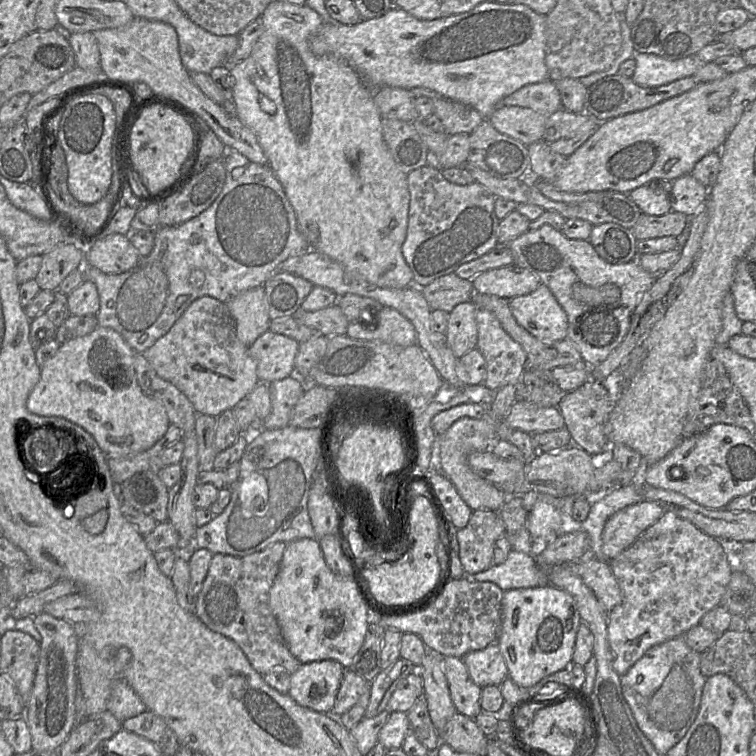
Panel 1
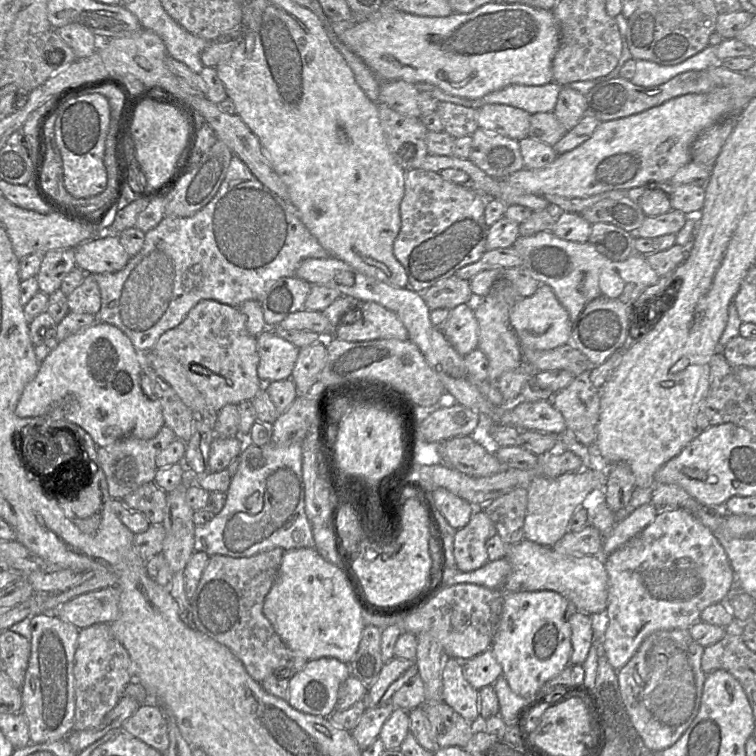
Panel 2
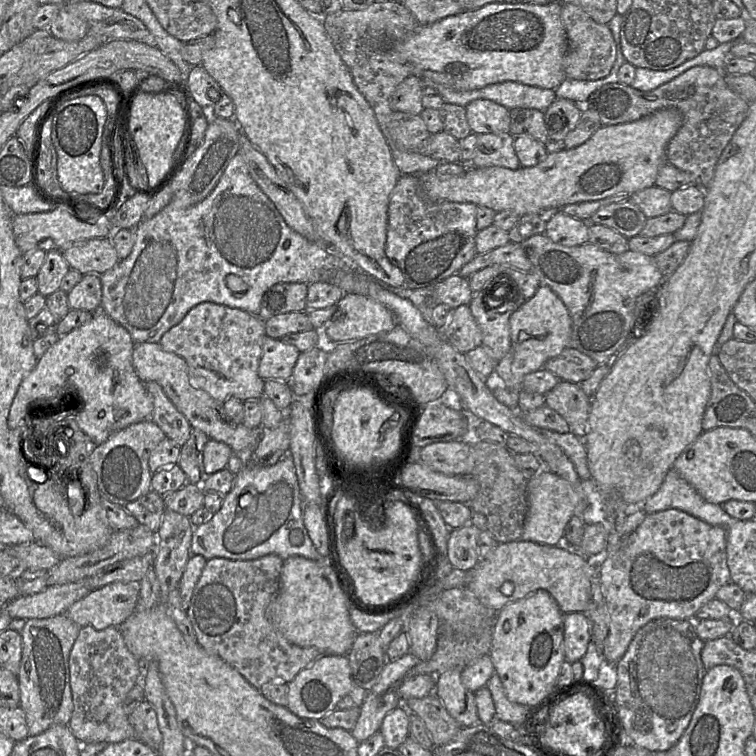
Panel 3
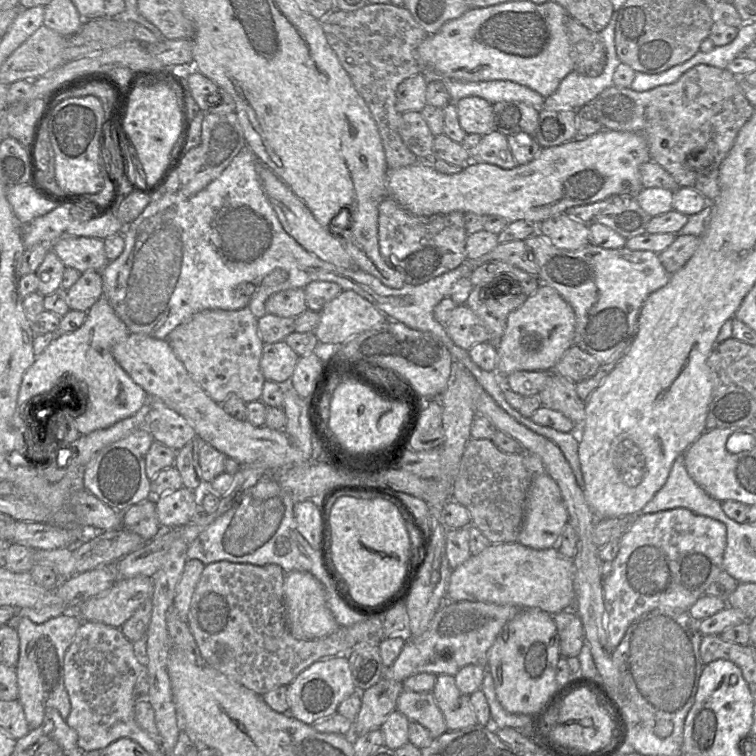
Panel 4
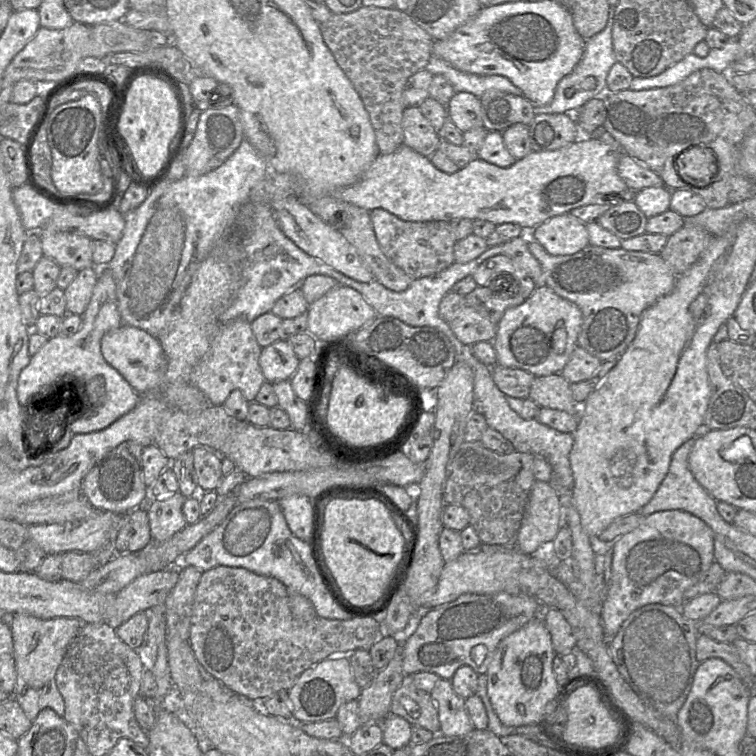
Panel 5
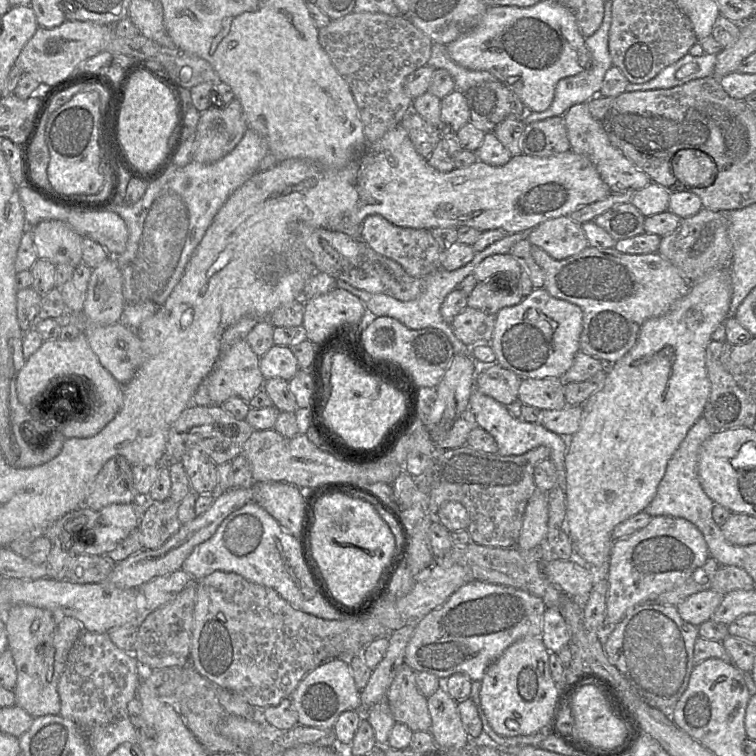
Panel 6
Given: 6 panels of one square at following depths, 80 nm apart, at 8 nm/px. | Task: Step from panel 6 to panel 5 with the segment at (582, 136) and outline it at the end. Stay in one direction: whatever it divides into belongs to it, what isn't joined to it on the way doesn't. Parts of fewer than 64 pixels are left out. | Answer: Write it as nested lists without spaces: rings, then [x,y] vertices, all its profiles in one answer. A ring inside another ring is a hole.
[[[625,153],[618,158],[617,171],[628,190],[639,191],[644,188],[664,186],[662,179],[655,172]]]

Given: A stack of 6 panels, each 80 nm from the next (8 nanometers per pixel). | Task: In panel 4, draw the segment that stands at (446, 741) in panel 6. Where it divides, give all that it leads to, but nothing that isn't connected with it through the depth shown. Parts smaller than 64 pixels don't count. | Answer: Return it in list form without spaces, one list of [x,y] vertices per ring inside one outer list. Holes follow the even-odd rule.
[[[447,674],[436,676],[432,695],[443,714],[447,731],[455,731],[477,724],[469,695],[463,694],[457,688],[454,676]]]

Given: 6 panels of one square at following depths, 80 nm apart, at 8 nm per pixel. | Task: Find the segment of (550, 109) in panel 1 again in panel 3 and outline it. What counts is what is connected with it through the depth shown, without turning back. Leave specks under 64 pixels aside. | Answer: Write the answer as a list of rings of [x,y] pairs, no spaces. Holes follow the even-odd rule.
[[[513,81],[490,84],[470,91],[453,90],[439,83],[436,84],[436,87],[444,103],[457,104],[463,107],[476,99],[488,99],[508,110],[527,108],[537,109],[544,113],[556,99],[554,89],[543,89]]]

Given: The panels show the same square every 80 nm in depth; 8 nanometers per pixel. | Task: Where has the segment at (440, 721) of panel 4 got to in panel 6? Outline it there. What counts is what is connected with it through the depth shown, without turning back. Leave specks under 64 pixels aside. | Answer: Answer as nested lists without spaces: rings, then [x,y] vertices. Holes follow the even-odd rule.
[[[404,663],[386,692],[386,701],[396,722],[407,725],[413,732],[429,732],[427,698],[419,691],[415,676],[416,672]]]

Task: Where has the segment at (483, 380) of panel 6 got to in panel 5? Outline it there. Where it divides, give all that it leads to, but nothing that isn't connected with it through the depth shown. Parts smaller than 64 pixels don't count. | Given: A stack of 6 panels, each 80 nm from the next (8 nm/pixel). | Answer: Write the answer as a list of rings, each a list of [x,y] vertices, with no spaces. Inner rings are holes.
[[[499,365],[492,367],[492,376],[499,390],[508,397],[526,399],[529,397],[534,375],[520,370]]]

